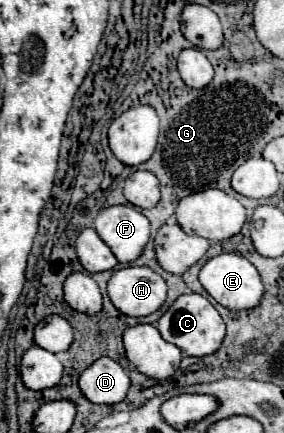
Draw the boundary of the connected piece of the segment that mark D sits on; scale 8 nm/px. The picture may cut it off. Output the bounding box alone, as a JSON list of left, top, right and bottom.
[78,358,130,404]

